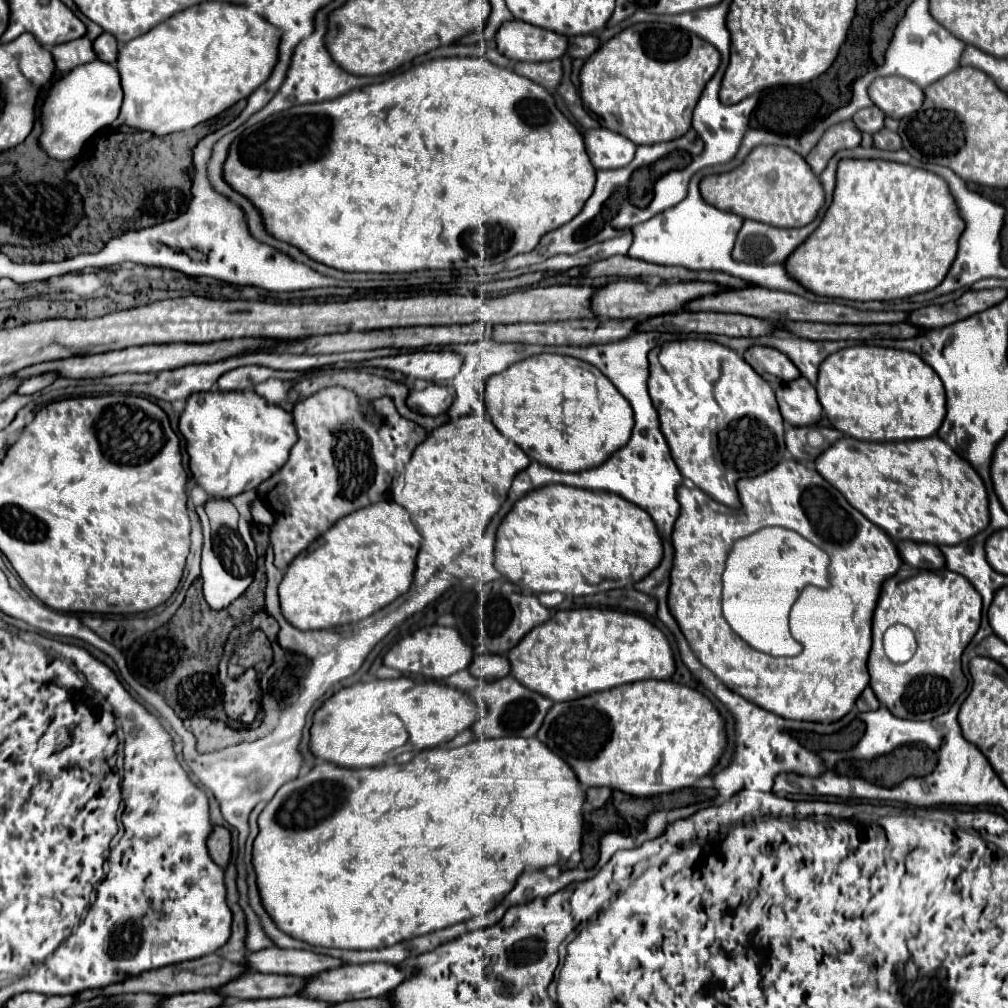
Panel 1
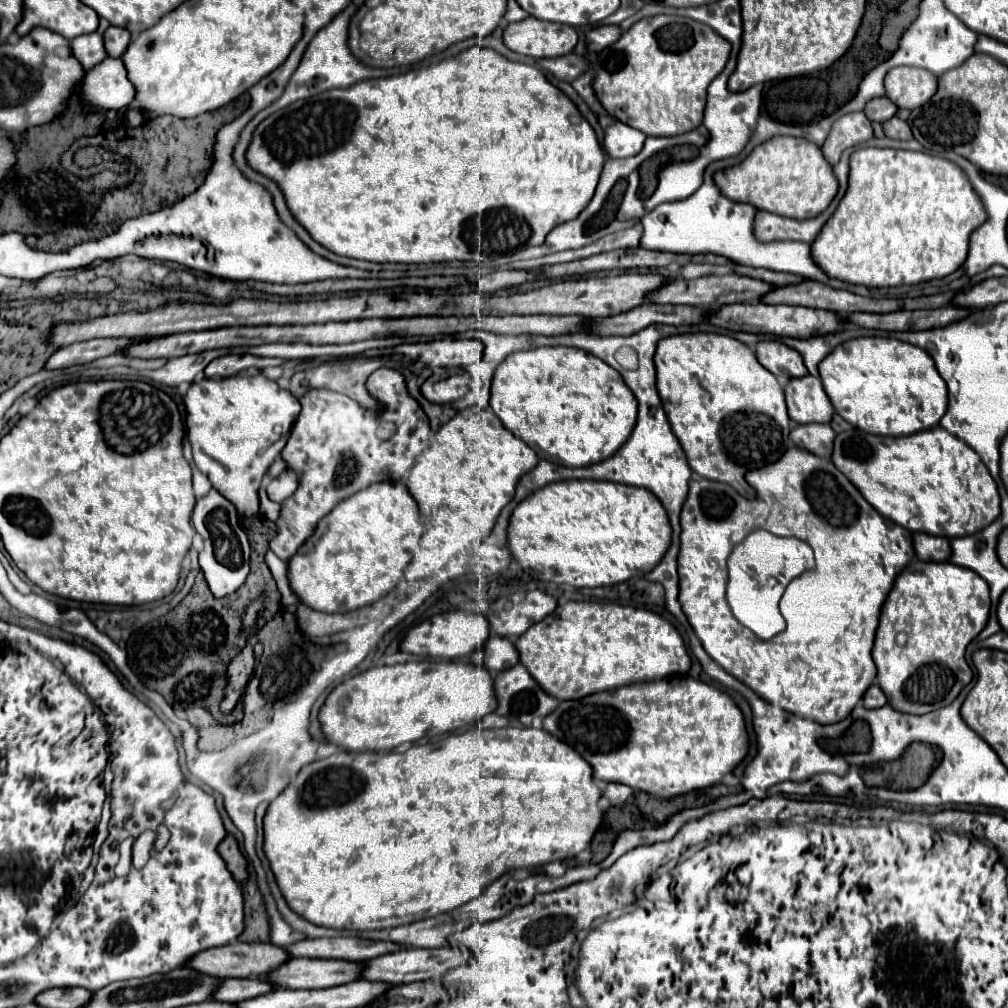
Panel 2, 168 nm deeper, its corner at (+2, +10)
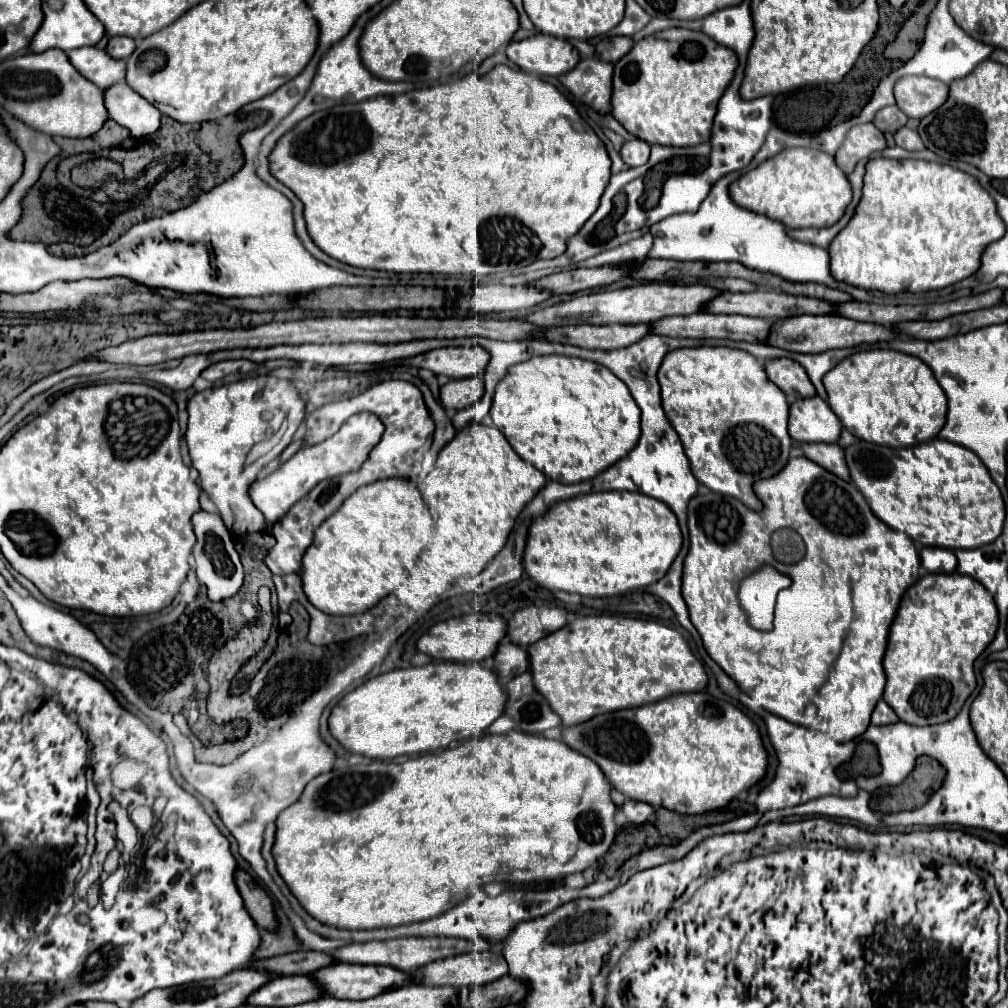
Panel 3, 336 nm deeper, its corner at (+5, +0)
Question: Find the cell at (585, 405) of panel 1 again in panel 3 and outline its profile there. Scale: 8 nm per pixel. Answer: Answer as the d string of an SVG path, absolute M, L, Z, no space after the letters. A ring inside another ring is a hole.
M564 355L532 357L512 365L508 375L496 385L490 417L522 459L532 463L548 479L560 483L576 483L596 477L618 459L626 457L640 437L640 409L628 387L606 367Z

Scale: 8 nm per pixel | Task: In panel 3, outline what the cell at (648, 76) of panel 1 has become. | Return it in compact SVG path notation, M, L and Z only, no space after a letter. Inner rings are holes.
M666 29L666 39L648 35L638 41L624 59L614 65L612 75L612 117L624 125L624 129L650 143L650 145L672 145L672 147L688 147L706 143L710 139L712 117L716 113L718 99L734 77L734 69L738 65L736 53L728 47L718 45L714 39L700 31L690 29Z

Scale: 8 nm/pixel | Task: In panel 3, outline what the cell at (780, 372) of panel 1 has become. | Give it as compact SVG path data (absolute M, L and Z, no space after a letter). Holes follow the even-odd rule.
M772 359L764 363L766 375L772 383L776 383L786 395L796 397L796 399L804 399L804 397L812 397L816 395L804 367L800 367L800 363L792 361L792 359Z

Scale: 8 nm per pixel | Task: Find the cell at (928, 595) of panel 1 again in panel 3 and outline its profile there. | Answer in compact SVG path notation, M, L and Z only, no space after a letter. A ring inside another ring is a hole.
M928 573L924 577L920 577L914 585L910 585L900 601L900 607L896 611L896 617L890 625L890 635L888 635L888 645L886 645L886 653L884 653L884 671L886 671L886 689L882 699L894 709L894 713L898 715L900 721L910 723L910 725L936 725L936 723L944 723L950 721L958 715L958 711L962 709L964 701L970 697L970 693L976 689L976 677L974 677L974 659L984 651L984 647L994 639L998 627L998 611L994 605L992 595L986 591L984 585L980 585L976 579L968 577L968 575L960 575L960 573Z

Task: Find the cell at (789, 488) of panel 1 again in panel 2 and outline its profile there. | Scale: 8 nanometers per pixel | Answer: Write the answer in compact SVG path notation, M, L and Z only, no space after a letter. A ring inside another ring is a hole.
M791 447L787 449L787 453L771 463L771 465L765 465L763 469L755 469L751 471L751 485L761 485L761 497L749 501L749 499L743 499L741 495L735 493L735 489L727 483L717 483L717 481L709 481L709 479L703 479L703 481L691 481L689 483L689 495L687 495L687 501L683 505L683 511L681 511L681 551L679 551L679 601L683 605L683 611L691 623L691 627L695 629L697 637L701 639L705 651L727 671L731 673L733 677L737 677L739 681L743 681L747 687L751 687L759 697L763 697L765 701L769 701L771 705L775 707L781 707L793 715L799 715L799 717L805 717L805 719L813 719L813 721L819 721L823 725L831 725L831 723L839 723L843 721L845 717L851 715L851 711L855 709L855 705L863 699L865 691L871 687L871 683L875 681L877 677L877 667L873 663L873 657L871 657L871 649L873 649L873 639L875 639L875 631L877 631L877 625L879 625L879 615L881 615L881 607L895 583L895 577L903 571L903 567L911 561L911 557L915 555L913 551L913 537L911 537L911 531L909 529L903 529L901 525L881 517L867 501L865 497L859 493L859 489L833 465L833 461L829 459L823 459L823 457L817 457L805 449L799 449L799 447ZM755 529L765 529L773 535L779 535L779 537L797 537L801 541L805 541L807 545L811 545L813 553L815 553L815 569L803 573L801 577L793 579L783 597L781 597L781 607L783 607L783 617L787 621L787 627L785 631L781 631L775 639L759 639L755 637L745 625L739 625L739 621L735 621L733 613L731 613L731 607L727 603L727 597L725 597L725 587L727 587L727 557L731 555L733 547L739 545L749 533L753 533Z

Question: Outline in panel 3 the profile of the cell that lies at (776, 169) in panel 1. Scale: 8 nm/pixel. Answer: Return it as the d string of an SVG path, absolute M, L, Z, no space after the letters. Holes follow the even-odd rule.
M784 149L736 179L730 187L730 199L738 207L766 215L788 229L830 227L844 215L852 189L832 155L816 149Z

